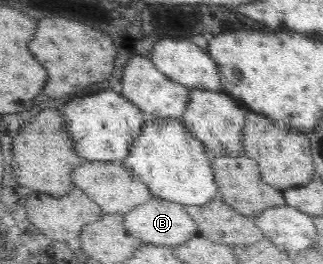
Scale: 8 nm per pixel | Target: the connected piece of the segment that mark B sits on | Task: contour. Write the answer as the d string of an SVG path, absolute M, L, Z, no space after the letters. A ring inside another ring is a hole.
M152 198L122 215L122 224L143 244L180 246L199 234L196 222L174 202Z

